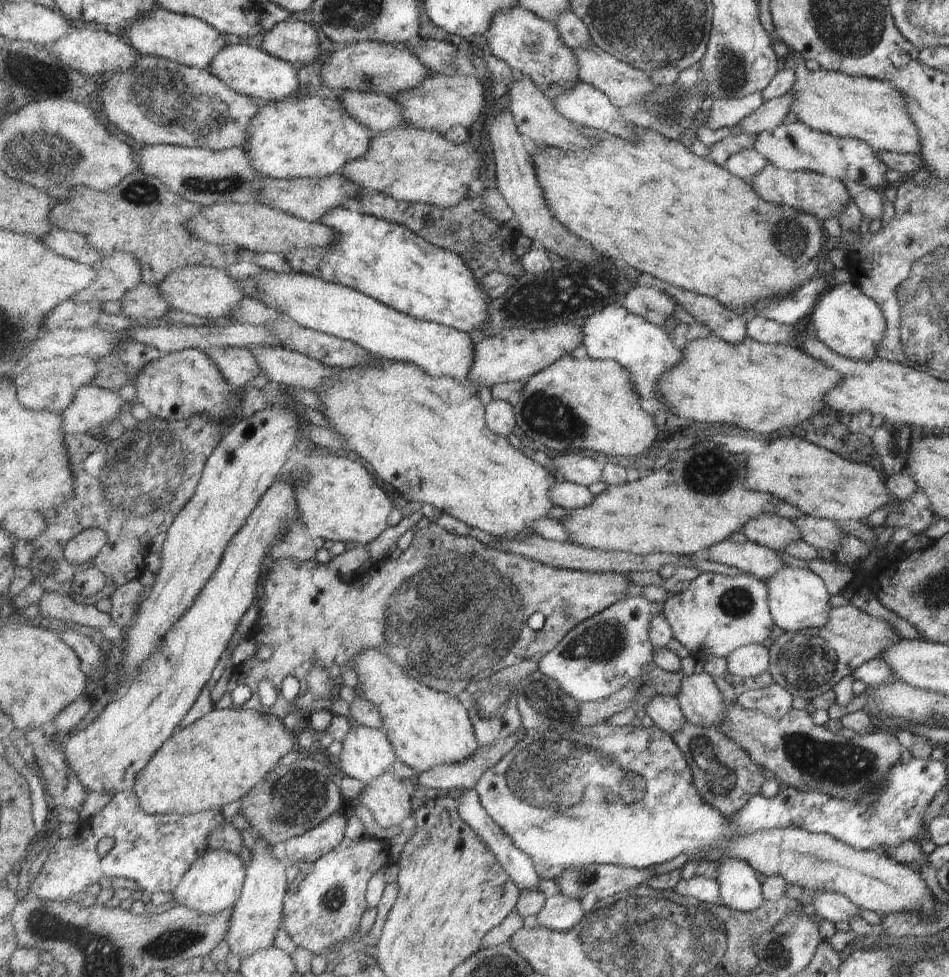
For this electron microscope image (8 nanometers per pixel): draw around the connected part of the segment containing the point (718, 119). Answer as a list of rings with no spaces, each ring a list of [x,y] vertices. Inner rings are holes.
[[[751,93],[738,99],[713,99],[708,110],[706,126],[711,130],[723,128],[723,126],[731,128],[738,120],[761,106],[763,101],[759,93]]]

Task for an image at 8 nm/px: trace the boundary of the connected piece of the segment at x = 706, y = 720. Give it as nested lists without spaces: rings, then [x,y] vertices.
[[[706,673],[683,675],[675,698],[689,723],[713,727],[724,721],[724,704],[721,694]]]

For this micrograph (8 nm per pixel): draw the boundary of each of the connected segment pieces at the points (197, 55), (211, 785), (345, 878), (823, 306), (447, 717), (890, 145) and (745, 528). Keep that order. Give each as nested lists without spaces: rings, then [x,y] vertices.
[[[161,6],[152,12],[144,14],[135,21],[129,21],[116,29],[123,38],[131,43],[131,46],[141,55],[153,55],[198,69],[208,69],[212,65],[213,57],[228,44],[221,38],[221,32],[213,28],[208,22],[191,15],[182,15],[168,11]]]
[[[215,708],[207,716],[203,716],[202,719],[197,720],[193,724],[190,724],[187,728],[180,730],[172,736],[154,755],[152,761],[142,770],[139,778],[136,780],[135,786],[132,788],[133,792],[140,799],[140,805],[144,807],[149,814],[169,814],[177,813],[179,815],[190,815],[196,812],[208,811],[211,809],[219,809],[225,804],[231,804],[231,802],[241,801],[245,795],[248,795],[257,785],[260,785],[268,776],[268,774],[276,768],[279,764],[279,760],[283,756],[287,756],[291,749],[297,748],[297,733],[285,728],[283,721],[272,714],[261,714],[255,709],[220,709]]]
[[[366,834],[354,840],[345,837],[335,850],[311,863],[310,871],[303,877],[298,889],[292,894],[287,894],[284,904],[283,928],[295,944],[315,955],[326,955],[328,949],[338,942],[347,942],[357,932],[365,910],[370,907],[366,895],[369,881],[376,872],[389,865],[391,860],[389,856],[391,856],[391,848],[387,840],[380,840]]]
[[[851,280],[841,284],[832,283],[828,290],[823,290],[808,314],[816,339],[829,350],[853,360],[868,361],[875,357],[875,349],[883,336],[885,323],[880,308],[866,294]]]
[[[365,649],[352,664],[360,682],[360,694],[369,699],[381,715],[384,730],[396,750],[398,760],[420,774],[435,769],[440,764],[451,764],[472,757],[477,749],[472,718],[457,697],[427,686],[424,682],[409,676],[383,649]]]
[[[800,58],[788,92],[792,95],[788,111],[813,130],[860,140],[874,151],[915,153],[920,148],[918,132],[907,116],[904,99],[889,83],[821,68],[809,71]]]
[[[760,514],[740,526],[747,541],[767,547],[773,551],[784,547],[785,543],[800,538],[798,527],[789,519],[771,514]]]

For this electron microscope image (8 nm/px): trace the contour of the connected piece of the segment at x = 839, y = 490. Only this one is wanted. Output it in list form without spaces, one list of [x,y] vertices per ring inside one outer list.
[[[801,438],[771,440],[763,446],[763,452],[745,454],[745,460],[749,462],[749,478],[745,478],[747,490],[770,494],[795,506],[805,516],[864,522],[871,512],[889,502],[886,478],[873,468],[843,460]]]

